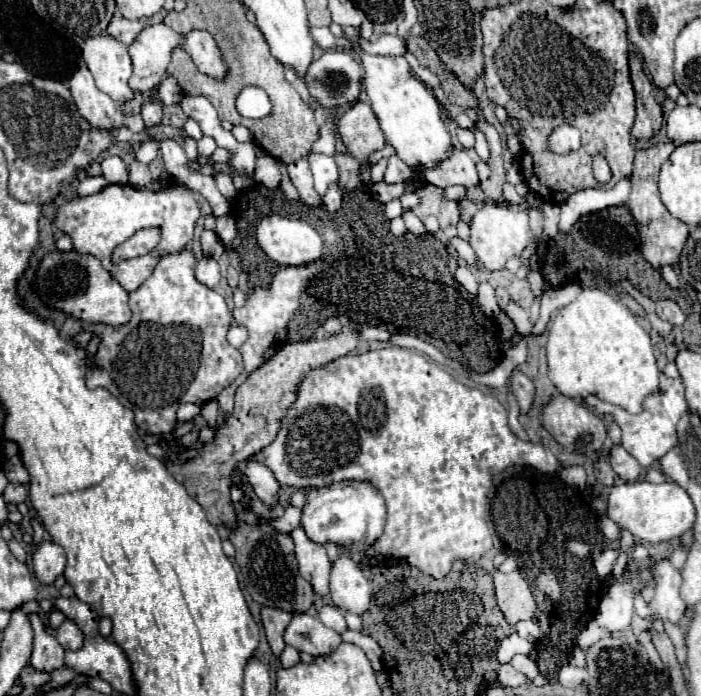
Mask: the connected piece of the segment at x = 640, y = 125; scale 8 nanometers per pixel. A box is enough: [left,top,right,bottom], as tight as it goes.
[629,54,663,140]

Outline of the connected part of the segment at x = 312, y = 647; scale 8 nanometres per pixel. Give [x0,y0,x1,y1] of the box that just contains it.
[285,614,341,656]

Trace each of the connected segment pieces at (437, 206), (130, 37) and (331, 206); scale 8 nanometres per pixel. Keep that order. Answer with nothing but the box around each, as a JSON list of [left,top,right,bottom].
[[411,182,459,228],[107,12,143,46],[323,184,341,212]]

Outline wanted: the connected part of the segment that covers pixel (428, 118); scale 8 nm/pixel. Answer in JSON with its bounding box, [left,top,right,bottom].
[359,50,451,168]

